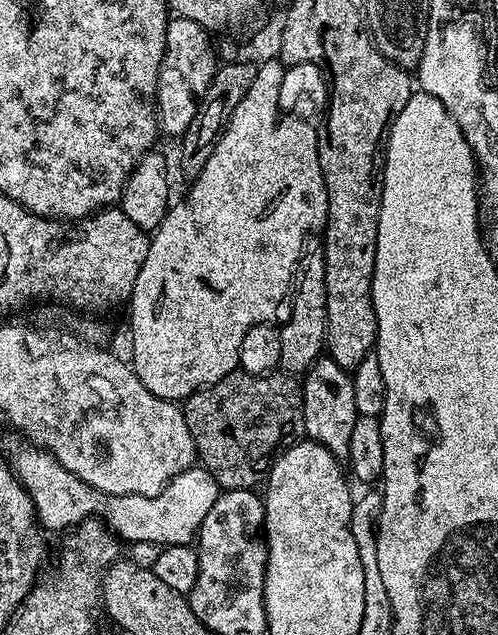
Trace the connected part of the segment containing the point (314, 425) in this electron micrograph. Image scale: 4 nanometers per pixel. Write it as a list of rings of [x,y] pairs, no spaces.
[[[321,355],[319,360],[302,376],[304,390],[304,430],[307,439],[317,440],[337,458],[347,457],[354,422],[358,415],[354,402],[354,386],[349,369],[338,366],[331,356]]]

